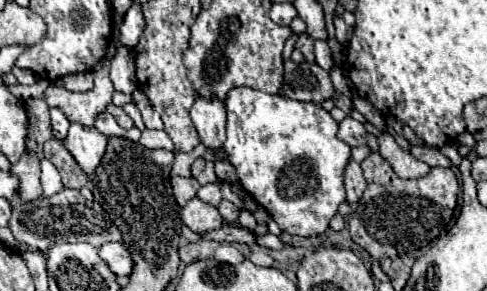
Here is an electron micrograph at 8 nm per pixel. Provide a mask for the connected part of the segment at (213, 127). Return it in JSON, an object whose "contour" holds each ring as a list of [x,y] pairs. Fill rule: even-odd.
{"contour":[[[197,96],[191,106],[191,120],[207,148],[221,148],[225,142],[225,104],[217,96]]]}

